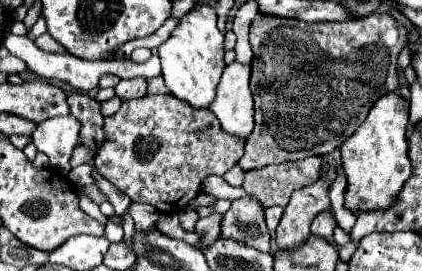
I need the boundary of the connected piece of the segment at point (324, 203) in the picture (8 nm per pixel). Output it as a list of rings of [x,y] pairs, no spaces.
[[[329,170],[329,176],[323,176],[315,184],[295,190],[291,202],[285,206],[285,214],[277,226],[277,248],[293,250],[299,244],[305,244],[305,238],[311,236],[311,220],[315,214],[329,208],[329,184],[335,180],[335,170]]]

